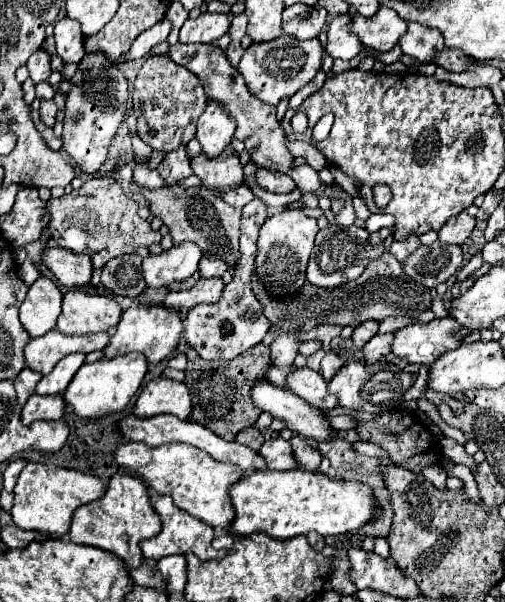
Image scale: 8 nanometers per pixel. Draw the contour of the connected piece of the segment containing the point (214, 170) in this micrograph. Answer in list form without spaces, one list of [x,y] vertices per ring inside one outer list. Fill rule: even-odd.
[[[228,145],[222,155],[216,155],[214,159],[206,159],[202,151],[192,159],[192,169],[194,175],[198,175],[204,185],[218,195],[218,191],[226,191],[232,185],[242,183],[242,163],[240,157],[236,155],[234,147]]]

